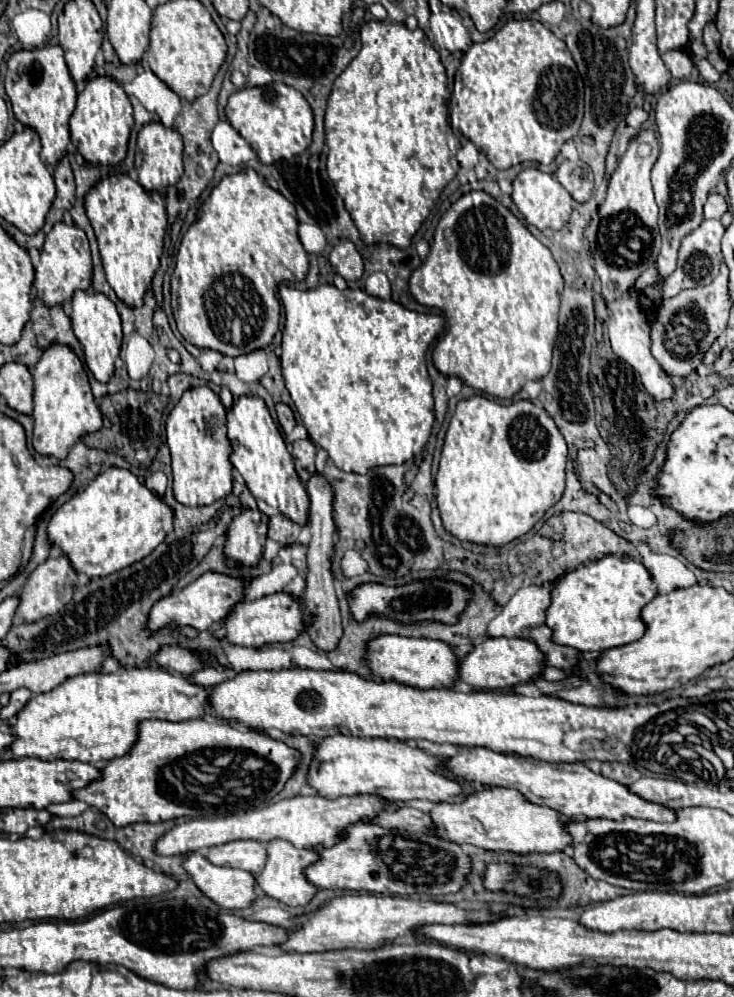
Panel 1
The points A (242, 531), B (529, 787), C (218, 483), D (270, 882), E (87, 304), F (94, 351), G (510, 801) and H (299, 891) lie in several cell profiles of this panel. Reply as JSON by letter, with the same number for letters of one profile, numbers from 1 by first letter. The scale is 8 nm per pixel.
{"A":1,"B":2,"C":3,"D":4,"E":5,"F":5,"G":6,"H":4}

